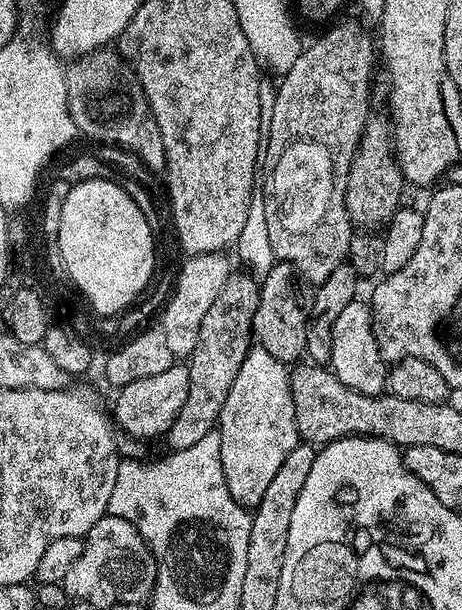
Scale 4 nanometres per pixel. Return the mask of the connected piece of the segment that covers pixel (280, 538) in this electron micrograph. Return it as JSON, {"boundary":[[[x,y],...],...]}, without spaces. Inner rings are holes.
{"boundary":[[[301,443],[286,455],[282,467],[278,467],[273,481],[266,487],[262,499],[251,510],[250,547],[246,551],[246,583],[245,590],[268,589],[274,591],[278,587],[278,579],[282,579],[282,559],[286,559],[286,539],[290,539],[290,518],[294,516],[294,507],[298,503],[298,495],[302,495],[302,486],[310,475],[310,467],[314,467],[317,446]]]}

